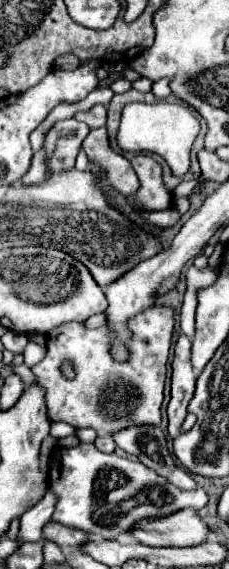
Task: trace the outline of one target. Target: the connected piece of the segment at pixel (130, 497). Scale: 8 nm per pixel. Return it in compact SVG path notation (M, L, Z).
M77 444L75 448L57 448L51 456L49 490L57 496L53 520L71 528L89 530L97 538L119 538L141 518L167 516L171 512L207 506L209 496L199 488L197 492L181 492L167 480L157 476L141 462L99 452L95 444Z

